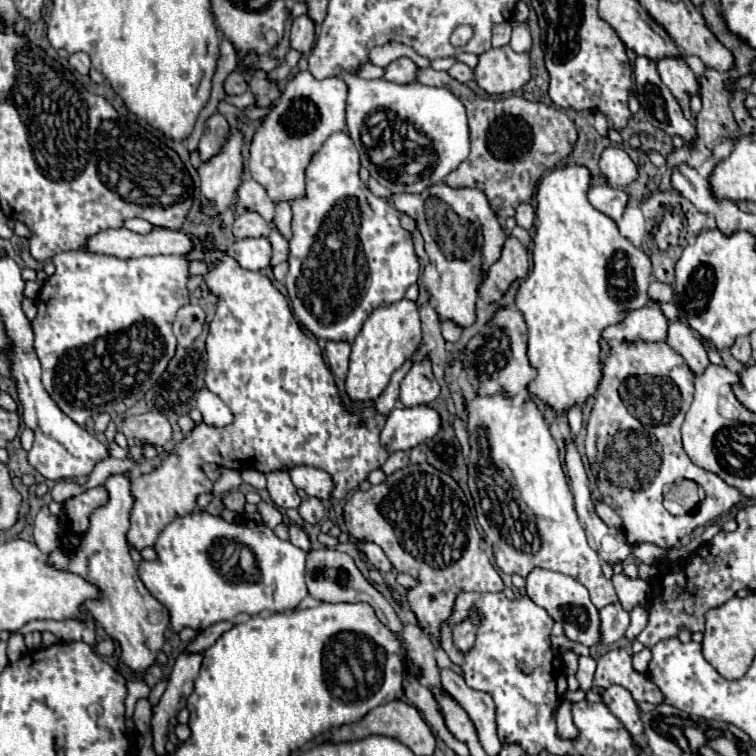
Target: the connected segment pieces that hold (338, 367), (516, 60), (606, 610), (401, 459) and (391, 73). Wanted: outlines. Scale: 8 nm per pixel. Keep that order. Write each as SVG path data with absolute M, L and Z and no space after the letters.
M326 342L324 356L332 374L338 380L344 380L348 374L348 360L350 360L350 344L348 342Z
M510 46L490 48L480 54L474 70L476 82L488 94L506 94L522 88L530 80L530 56L518 54Z
M620 604L604 606L600 610L600 636L602 636L600 644L608 646L618 642L628 626L630 626L630 616Z
M392 452L388 456L388 460L386 460L386 464L382 466L382 470L384 470L386 476L390 476L390 474L394 474L396 470L400 470L400 468L404 468L408 464L410 464L410 460L408 460L406 452Z
M398 58L396 62L392 62L388 66L384 78L388 82L414 82L416 70L418 70L418 66L410 58Z

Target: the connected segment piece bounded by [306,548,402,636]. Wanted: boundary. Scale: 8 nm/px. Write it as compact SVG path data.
M320 548L320 550L308 550L306 552L306 586L308 594L320 602L368 602L382 624L386 624L390 630L394 630L398 636L402 634L402 624L390 606L390 602L362 576L360 570L356 570L354 560L338 550Z

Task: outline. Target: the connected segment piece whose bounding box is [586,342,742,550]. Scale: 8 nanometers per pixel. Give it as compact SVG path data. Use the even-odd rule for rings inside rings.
M624 342L612 348L604 360L602 374L600 390L596 392L596 402L586 425L586 456L594 476L598 476L596 484L602 502L620 514L630 544L650 542L666 550L674 548L682 536L698 526L706 526L742 498L740 492L722 478L694 466L682 448L680 426L694 398L694 372L666 342ZM644 378L648 382L646 396L636 394L634 410L626 408L618 394L620 384L638 380L638 384L626 384L636 388ZM682 478L692 478L704 486L706 500L698 504L694 514L672 516L662 506L662 488Z

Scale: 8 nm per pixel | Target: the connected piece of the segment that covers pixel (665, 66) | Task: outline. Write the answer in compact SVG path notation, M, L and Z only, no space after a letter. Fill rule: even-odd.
M684 58L658 60L658 74L660 74L660 80L668 86L668 90L678 100L684 116L692 118L690 98L698 92L698 84L696 84L694 72L686 64L686 60Z

